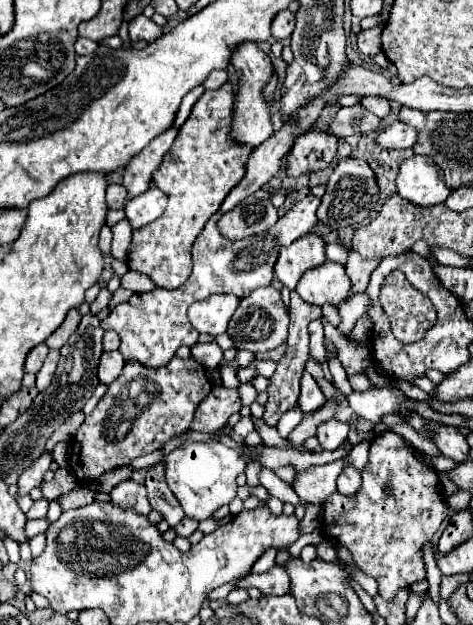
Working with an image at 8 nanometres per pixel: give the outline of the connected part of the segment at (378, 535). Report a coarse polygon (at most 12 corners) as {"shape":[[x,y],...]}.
{"shape":[[395,432],[371,440],[323,534],[379,596],[425,578],[449,514],[439,472]]}

